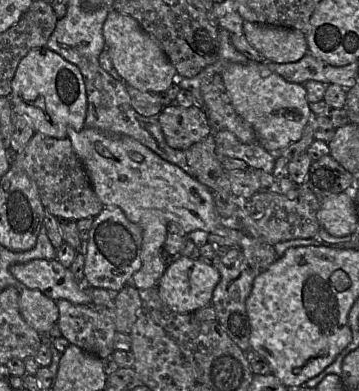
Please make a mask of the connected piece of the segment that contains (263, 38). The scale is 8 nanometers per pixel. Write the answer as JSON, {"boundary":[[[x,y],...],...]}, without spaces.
{"boundary":[[[244,21],[243,32],[248,42],[270,62],[296,62],[308,52],[307,35],[297,29]]]}

